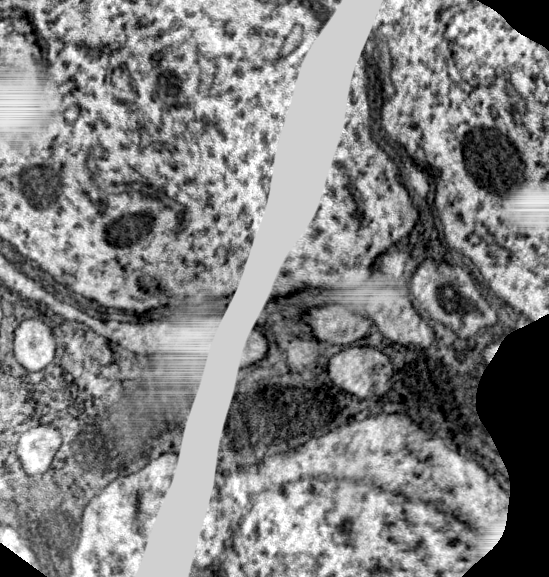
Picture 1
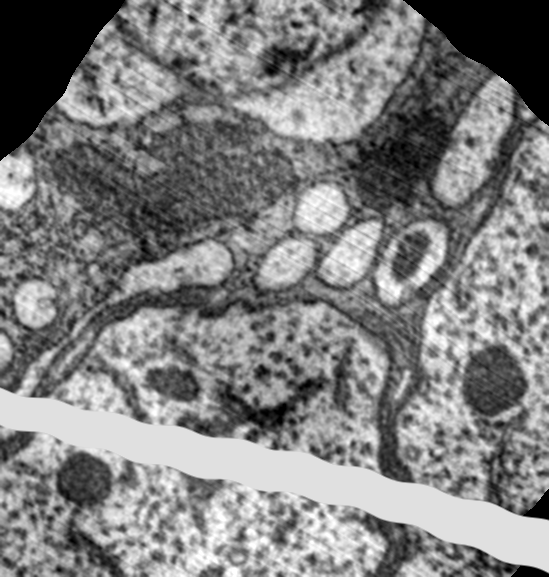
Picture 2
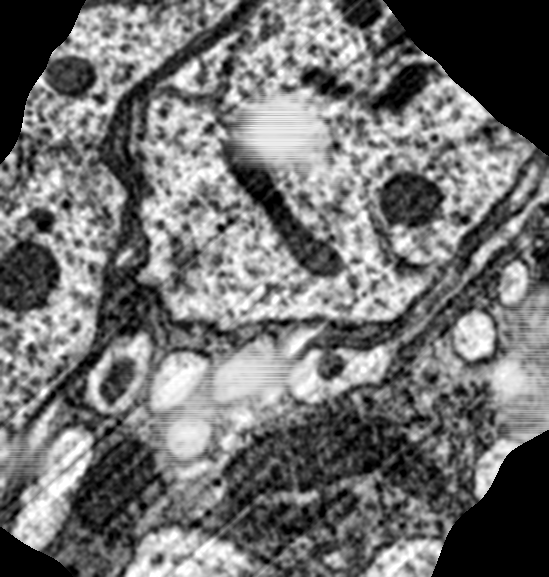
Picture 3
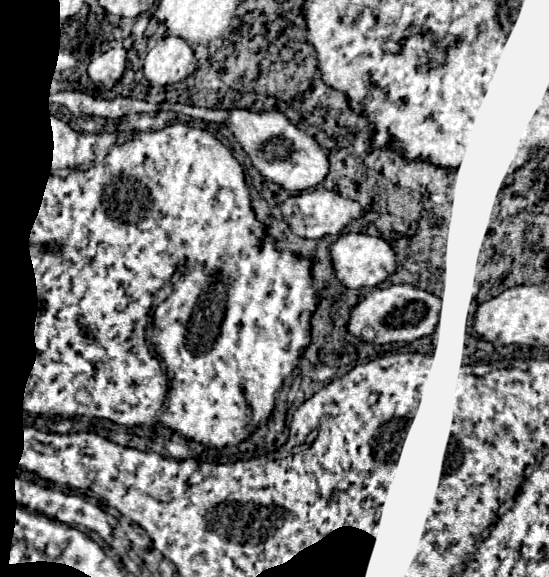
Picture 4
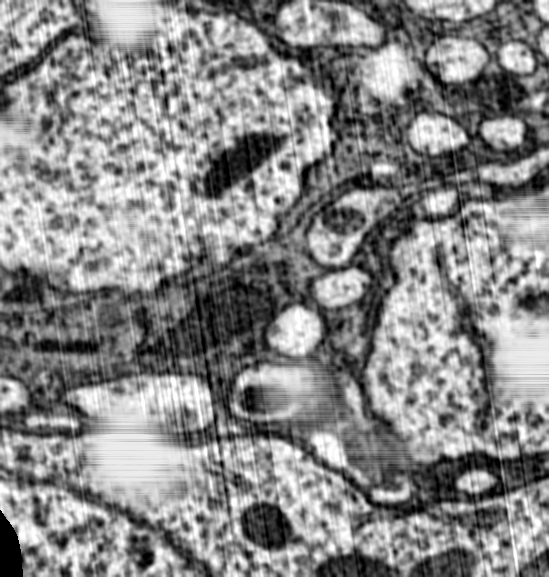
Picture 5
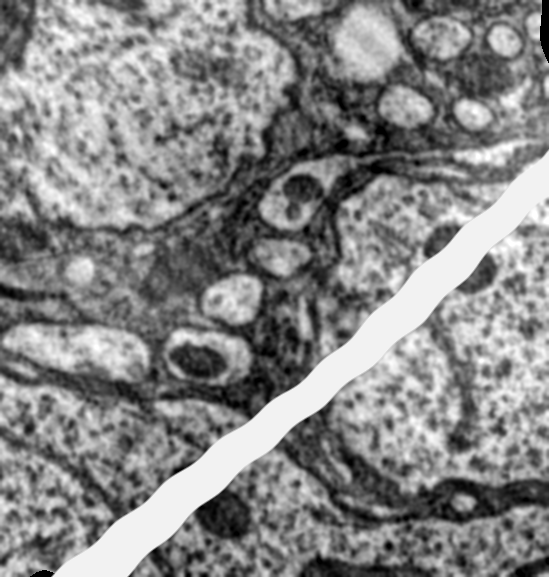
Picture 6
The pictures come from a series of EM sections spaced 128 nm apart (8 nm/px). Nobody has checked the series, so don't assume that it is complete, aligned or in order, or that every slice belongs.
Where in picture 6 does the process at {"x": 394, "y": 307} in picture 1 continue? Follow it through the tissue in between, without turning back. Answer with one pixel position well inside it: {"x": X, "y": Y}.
{"x": 235, "y": 300}

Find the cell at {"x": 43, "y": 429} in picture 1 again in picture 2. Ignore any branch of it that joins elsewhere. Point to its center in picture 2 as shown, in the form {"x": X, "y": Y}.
{"x": 11, "y": 182}

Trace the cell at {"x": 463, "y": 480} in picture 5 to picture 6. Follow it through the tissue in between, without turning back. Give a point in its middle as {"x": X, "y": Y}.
{"x": 464, "y": 503}

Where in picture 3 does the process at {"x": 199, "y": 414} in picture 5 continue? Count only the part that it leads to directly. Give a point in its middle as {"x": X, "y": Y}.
{"x": 45, "y": 502}

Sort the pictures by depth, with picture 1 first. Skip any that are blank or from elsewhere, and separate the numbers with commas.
1, 2, 3, 4, 6, 5

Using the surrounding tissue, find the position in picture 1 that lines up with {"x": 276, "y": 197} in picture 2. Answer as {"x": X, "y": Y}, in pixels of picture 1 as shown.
{"x": 322, "y": 385}

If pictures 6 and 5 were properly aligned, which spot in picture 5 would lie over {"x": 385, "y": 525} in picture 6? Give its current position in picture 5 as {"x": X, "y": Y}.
{"x": 413, "y": 516}

